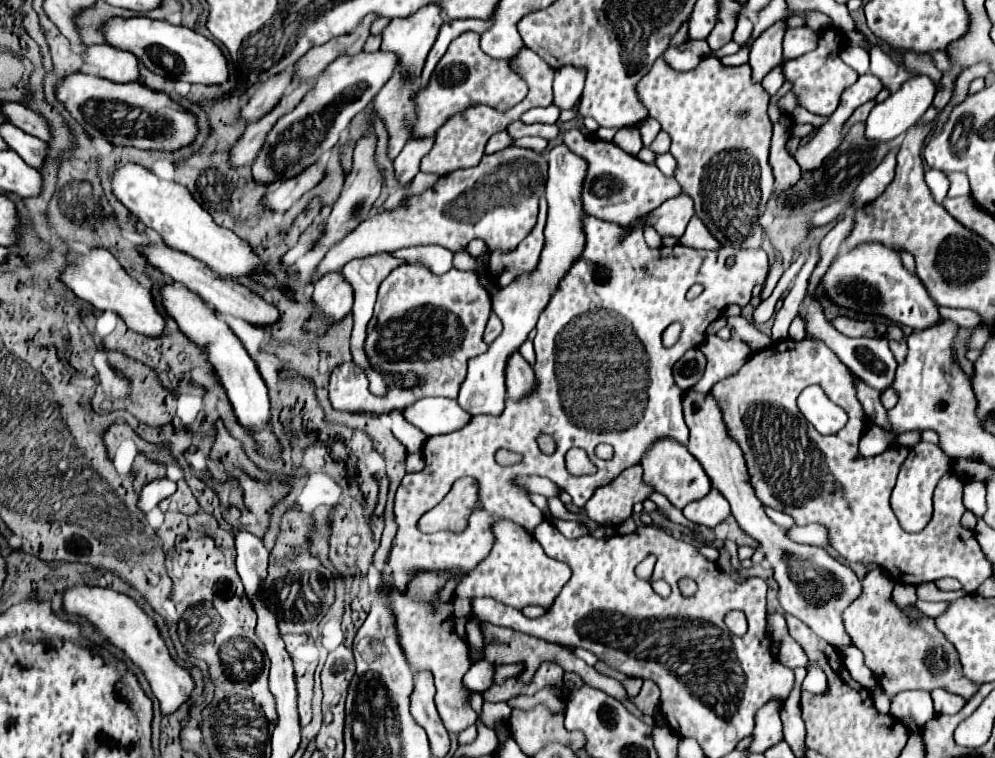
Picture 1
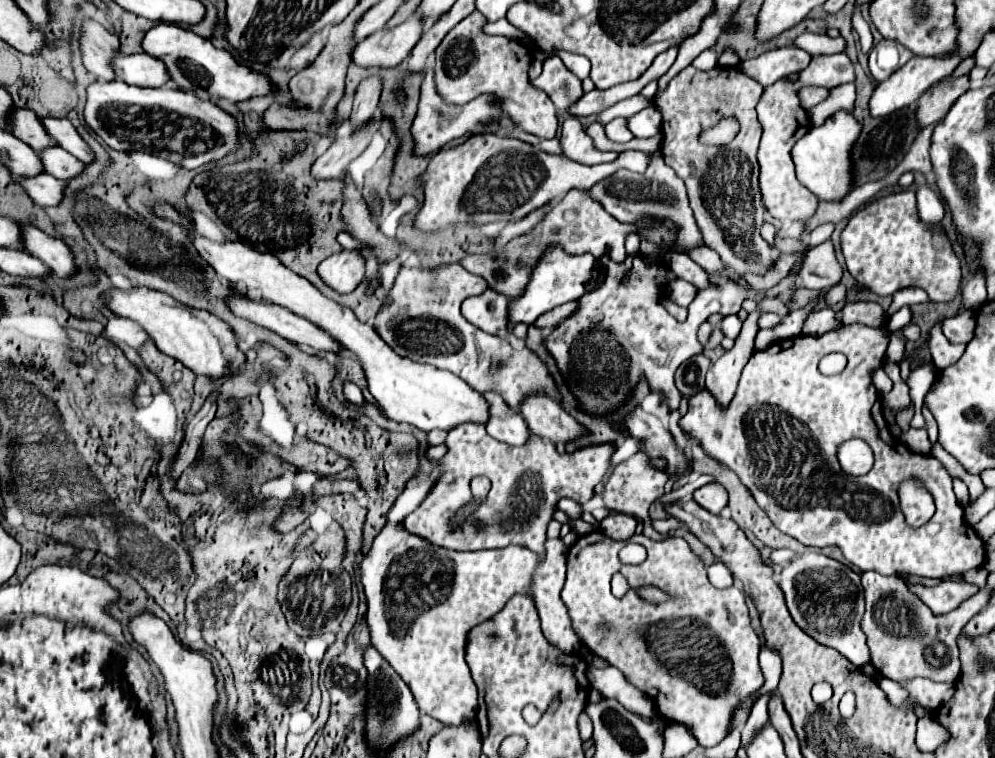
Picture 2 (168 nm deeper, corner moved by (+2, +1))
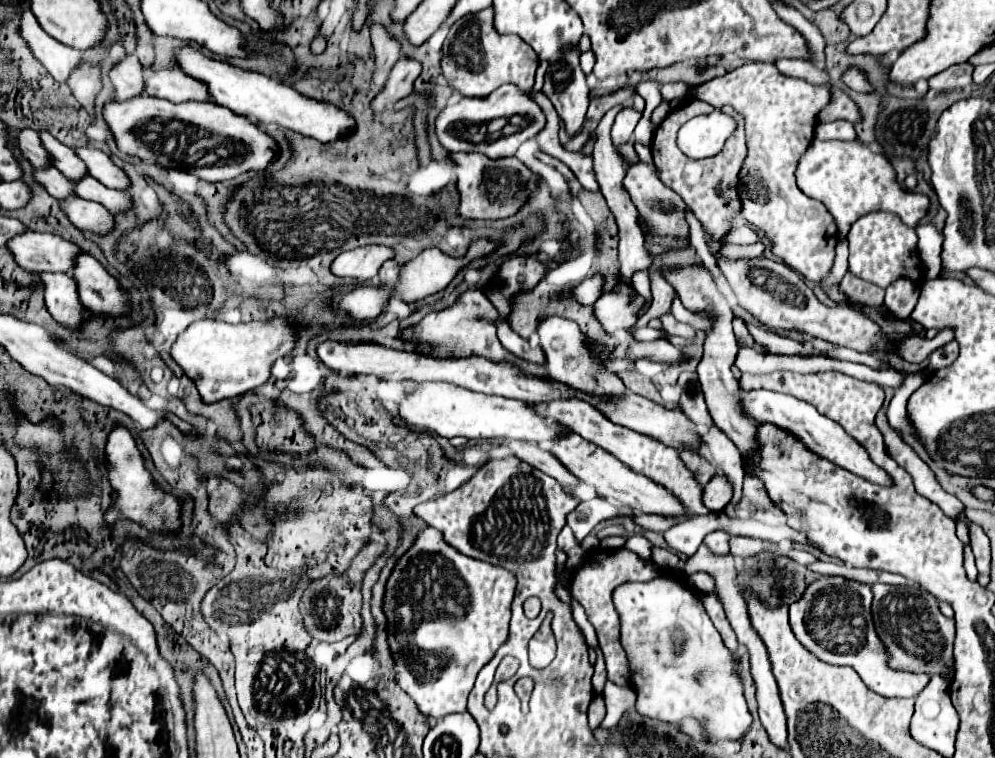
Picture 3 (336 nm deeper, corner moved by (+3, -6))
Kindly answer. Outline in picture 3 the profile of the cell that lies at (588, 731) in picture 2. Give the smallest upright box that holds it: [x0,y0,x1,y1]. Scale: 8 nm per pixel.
[588,695,606,729]

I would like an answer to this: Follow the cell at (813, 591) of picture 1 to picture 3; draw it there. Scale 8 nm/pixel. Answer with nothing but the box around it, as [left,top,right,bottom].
[790,575,930,699]

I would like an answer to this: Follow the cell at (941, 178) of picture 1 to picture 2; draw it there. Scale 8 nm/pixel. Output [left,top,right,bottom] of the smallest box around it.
[917,184,945,224]

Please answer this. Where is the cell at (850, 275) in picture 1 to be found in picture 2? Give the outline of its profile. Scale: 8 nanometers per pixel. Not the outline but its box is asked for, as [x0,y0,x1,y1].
[943,312,975,344]

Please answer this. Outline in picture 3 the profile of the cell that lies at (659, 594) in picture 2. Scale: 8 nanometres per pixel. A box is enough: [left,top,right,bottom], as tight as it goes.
[612,577,752,741]

